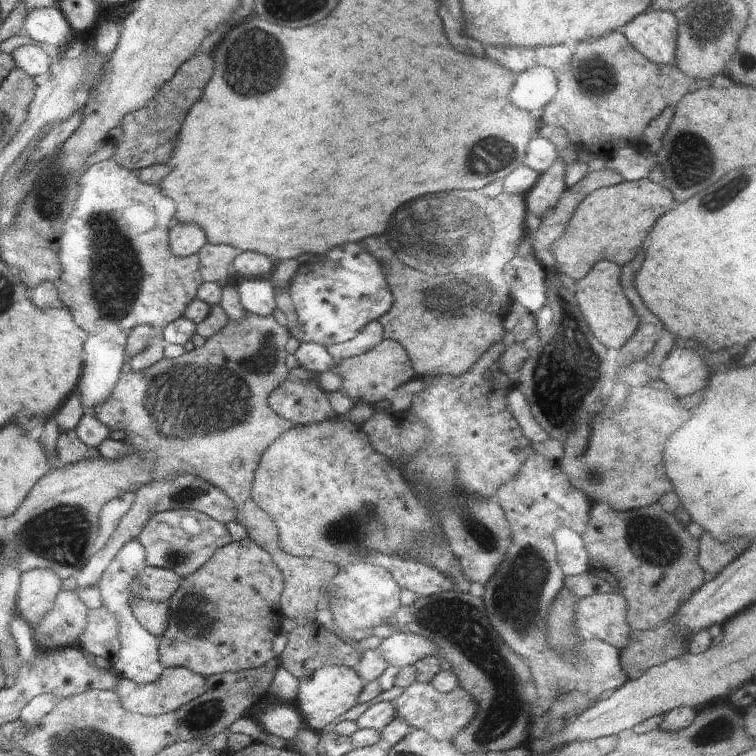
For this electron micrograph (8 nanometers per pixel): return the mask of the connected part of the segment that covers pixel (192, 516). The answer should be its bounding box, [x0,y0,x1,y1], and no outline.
[136,509,232,578]

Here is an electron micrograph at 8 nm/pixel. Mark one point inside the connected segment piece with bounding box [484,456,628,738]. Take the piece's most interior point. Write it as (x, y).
(541, 500)

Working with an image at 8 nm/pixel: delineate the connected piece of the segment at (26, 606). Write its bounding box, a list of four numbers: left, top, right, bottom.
[17,569,62,627]

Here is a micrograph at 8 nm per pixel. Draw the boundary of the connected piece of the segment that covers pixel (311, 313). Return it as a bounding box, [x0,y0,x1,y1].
[288,244,392,348]

